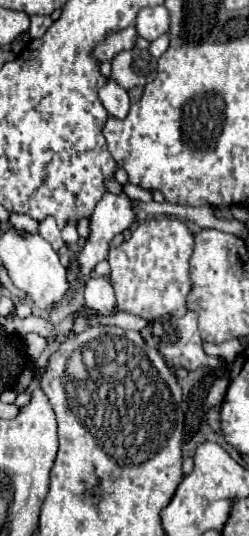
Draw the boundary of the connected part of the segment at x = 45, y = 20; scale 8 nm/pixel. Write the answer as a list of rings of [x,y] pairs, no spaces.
[[[30,16],[30,28],[28,28],[30,38],[40,38],[52,26],[52,22],[54,20],[50,16]]]

